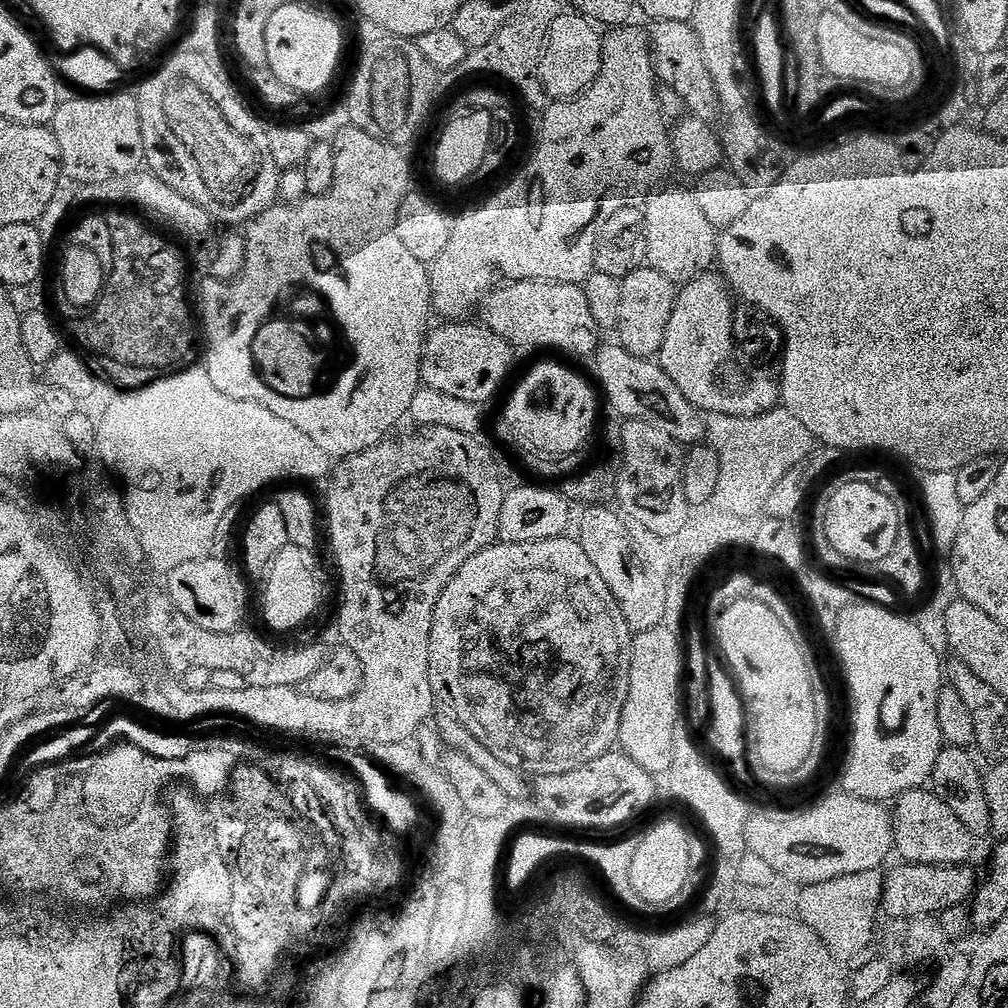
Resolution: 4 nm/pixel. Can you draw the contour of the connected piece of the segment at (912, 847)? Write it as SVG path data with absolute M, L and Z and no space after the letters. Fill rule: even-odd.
M927 787L915 788L898 797L892 812L892 829L896 832L895 851L898 856L900 852L901 861L909 864L946 866L966 864L973 859L974 837L970 830L966 830L954 810L950 810L950 806L946 806L946 802Z

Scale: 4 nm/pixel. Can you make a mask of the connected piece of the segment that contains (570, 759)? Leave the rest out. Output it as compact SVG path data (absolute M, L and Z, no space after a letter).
M563 535L521 544L497 542L474 554L474 558L466 561L462 570L454 574L442 598L438 598L430 634L430 686L436 691L437 697L443 703L445 700L447 707L463 722L466 730L470 730L470 734L474 734L482 746L494 750L494 754L498 754L506 766L514 766L525 774L536 776L553 776L578 770L578 766L588 764L609 751L620 734L620 719L630 686L632 627L626 622L614 594L610 594L610 586L602 582L602 574L594 570L594 562L586 558L586 550L582 550L579 539L568 539L567 535Z

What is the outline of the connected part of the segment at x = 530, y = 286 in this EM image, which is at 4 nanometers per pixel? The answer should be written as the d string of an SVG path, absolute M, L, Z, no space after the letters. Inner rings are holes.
M514 280L493 287L492 291L478 305L479 319L485 328L494 330L503 340L513 346L521 344L524 348L557 348L568 356L591 357L602 343L601 329L596 327L594 314L586 302L583 287L557 280Z

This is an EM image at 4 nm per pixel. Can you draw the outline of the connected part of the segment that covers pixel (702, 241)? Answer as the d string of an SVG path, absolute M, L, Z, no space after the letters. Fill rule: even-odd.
M664 188L661 192L656 192L648 200L648 209L643 209L642 219L644 222L644 229L646 230L646 250L648 251L647 267L658 270L658 274L666 274L666 278L670 278L673 284L677 286L683 286L696 280L699 276L711 273L714 265L718 260L718 229L712 225L710 218L706 218L706 210L702 208L702 202L699 195L695 191L692 192L688 188Z

